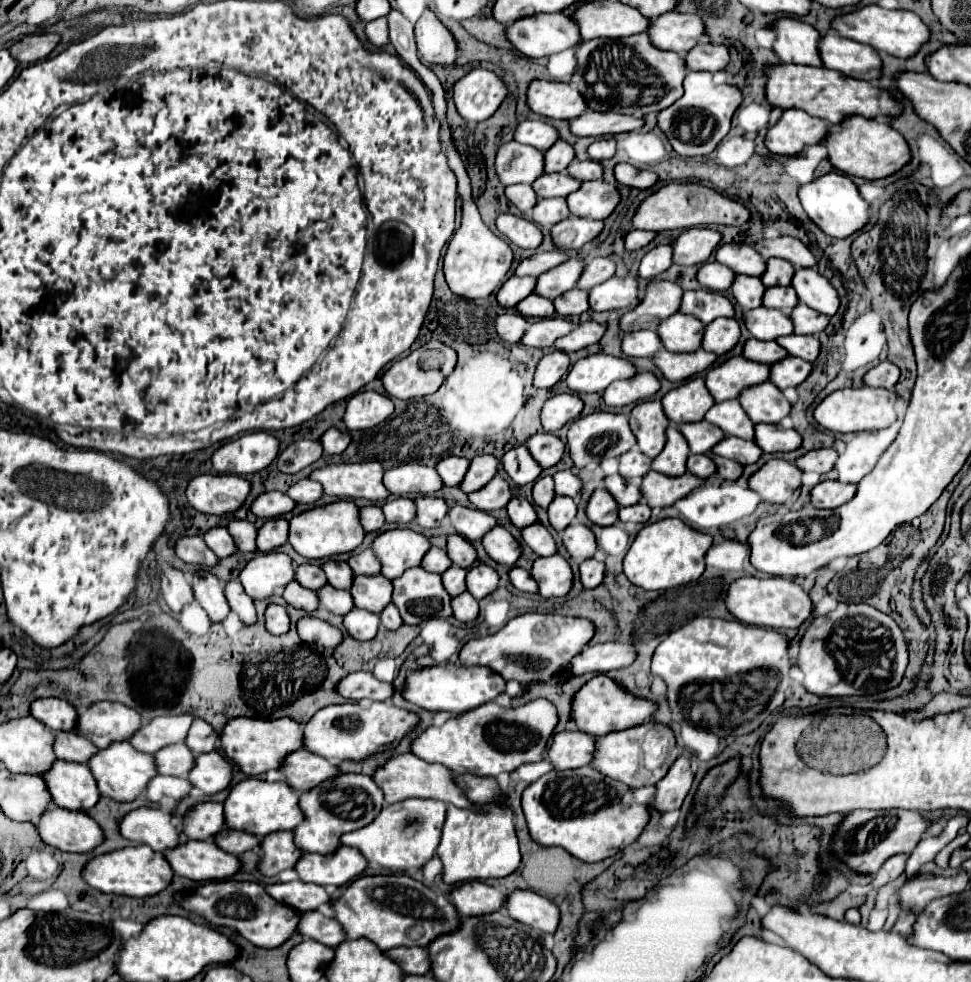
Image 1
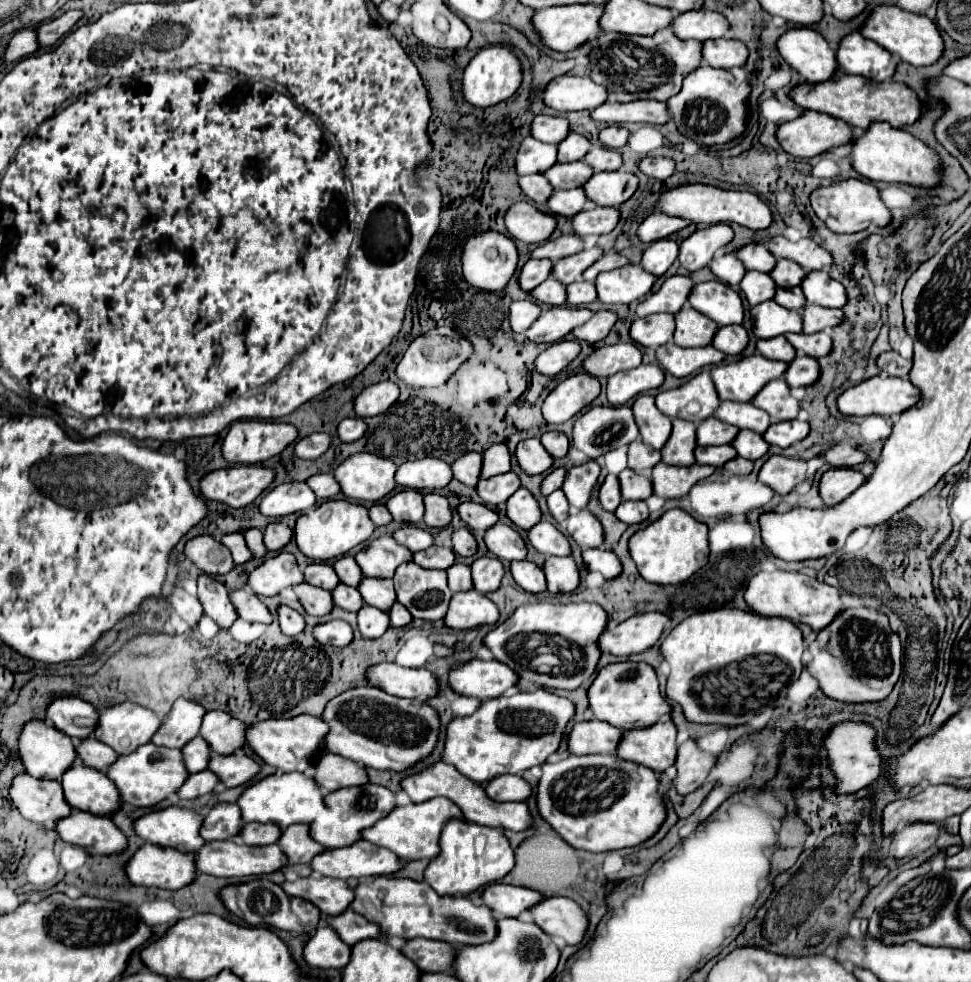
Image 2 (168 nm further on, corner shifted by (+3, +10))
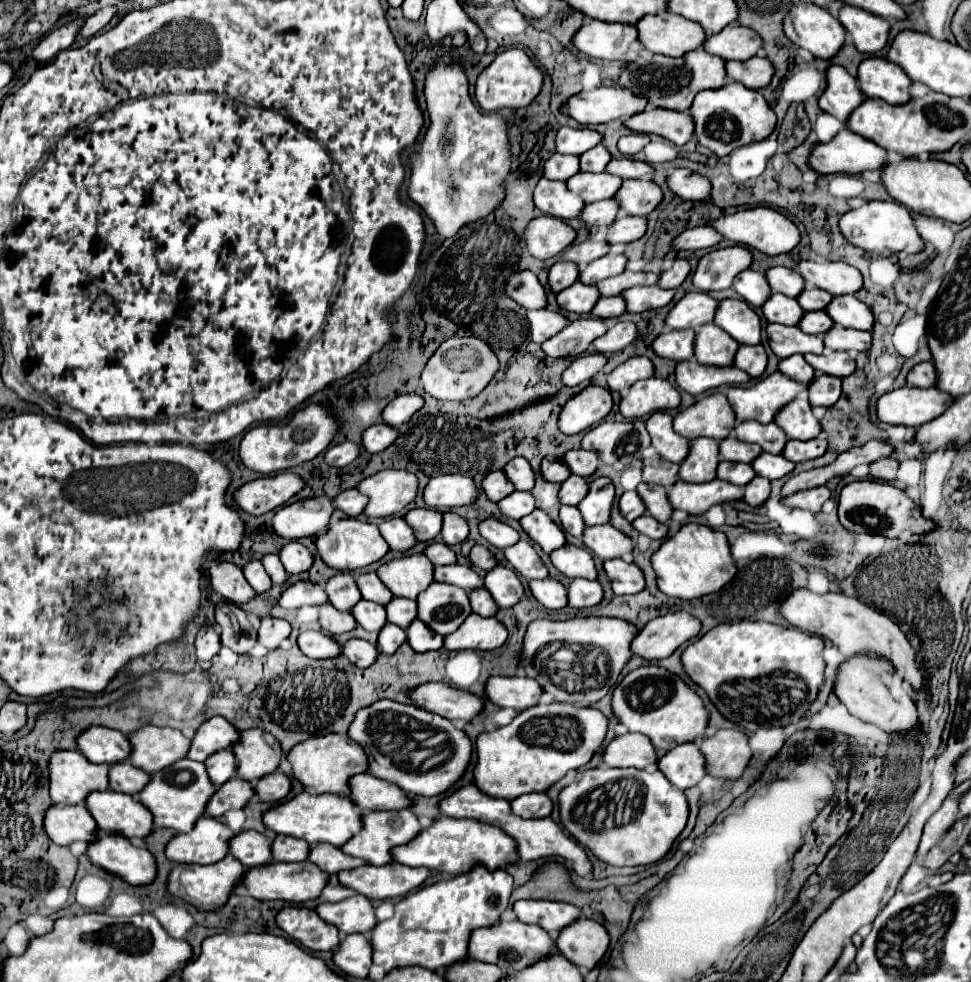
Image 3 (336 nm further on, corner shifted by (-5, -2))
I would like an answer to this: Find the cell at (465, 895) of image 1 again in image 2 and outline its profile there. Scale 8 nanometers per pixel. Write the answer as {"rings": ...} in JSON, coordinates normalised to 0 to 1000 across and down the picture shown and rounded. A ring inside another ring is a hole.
{"rings":[[[511,898],[505,900],[505,904],[498,904],[496,914],[498,921],[503,921],[513,935],[533,935],[538,929],[556,921],[556,916],[560,916],[562,912],[540,902]]]}

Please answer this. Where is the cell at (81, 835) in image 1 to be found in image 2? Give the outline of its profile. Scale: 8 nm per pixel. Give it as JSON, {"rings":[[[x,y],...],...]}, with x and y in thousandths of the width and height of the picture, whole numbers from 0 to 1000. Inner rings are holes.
{"rings":[[[74,825],[74,829],[58,839],[58,847],[66,857],[87,864],[91,870],[115,872],[132,864],[130,851],[111,831],[95,831],[93,827]]]}

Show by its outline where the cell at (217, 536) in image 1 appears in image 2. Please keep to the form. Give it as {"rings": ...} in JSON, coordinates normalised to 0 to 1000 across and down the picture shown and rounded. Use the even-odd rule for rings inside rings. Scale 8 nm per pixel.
{"rings":[[[247,542],[233,544],[233,546],[229,548],[229,552],[231,552],[231,556],[239,562],[239,566],[241,566],[241,572],[243,572],[243,574],[251,574],[251,572],[260,570],[260,562],[255,560],[253,550],[251,550],[251,546],[249,546]]]}

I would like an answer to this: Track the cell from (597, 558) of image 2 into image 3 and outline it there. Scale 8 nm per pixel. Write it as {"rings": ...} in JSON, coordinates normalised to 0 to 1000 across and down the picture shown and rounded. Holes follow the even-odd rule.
{"rings":[[[641,568],[624,570],[622,580],[624,587],[628,589],[628,597],[632,605],[655,605],[663,599],[663,585],[651,572],[645,572]]]}

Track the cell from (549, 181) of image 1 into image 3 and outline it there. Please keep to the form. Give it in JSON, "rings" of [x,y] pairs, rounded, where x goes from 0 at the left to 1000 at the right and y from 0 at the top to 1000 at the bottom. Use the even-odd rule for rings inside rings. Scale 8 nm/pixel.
{"rings":[[[595,175],[583,187],[585,187],[587,196],[593,196],[604,208],[608,208],[608,206],[630,202],[634,198],[634,193],[639,191],[641,183],[630,177],[624,177],[624,175],[618,175],[618,177]]]}

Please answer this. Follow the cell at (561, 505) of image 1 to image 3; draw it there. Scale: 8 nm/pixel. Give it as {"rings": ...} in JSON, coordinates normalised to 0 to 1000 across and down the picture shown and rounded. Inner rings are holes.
{"rings":[[[577,515],[577,534],[589,546],[599,546],[599,542],[604,538],[601,530],[597,525],[597,519],[593,515]]]}

